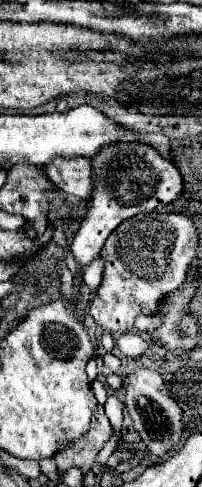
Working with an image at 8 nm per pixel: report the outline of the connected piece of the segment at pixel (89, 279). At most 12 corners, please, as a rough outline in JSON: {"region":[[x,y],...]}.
{"region":[[101,259],[85,267],[83,281],[91,293],[101,283]]}

